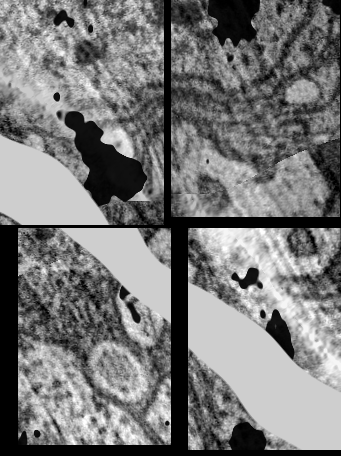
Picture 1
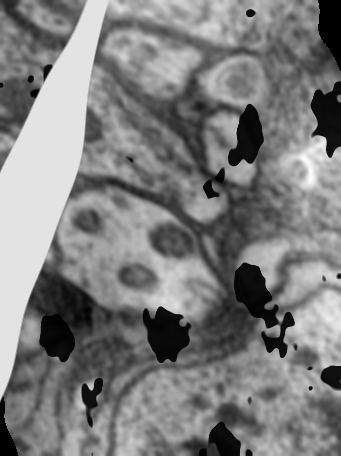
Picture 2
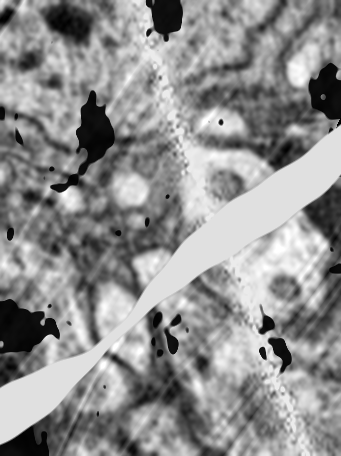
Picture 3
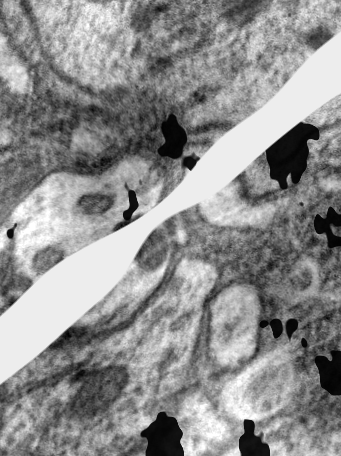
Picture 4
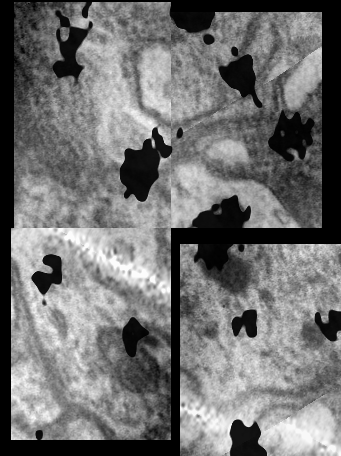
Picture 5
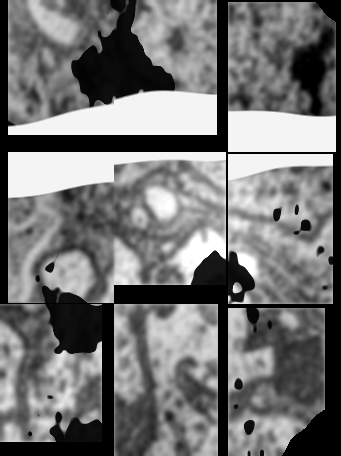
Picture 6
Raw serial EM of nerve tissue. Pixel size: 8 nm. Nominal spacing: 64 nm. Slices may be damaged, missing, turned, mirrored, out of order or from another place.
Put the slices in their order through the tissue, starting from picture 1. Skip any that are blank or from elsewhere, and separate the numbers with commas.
1, 2, 4, 5, 3, 6

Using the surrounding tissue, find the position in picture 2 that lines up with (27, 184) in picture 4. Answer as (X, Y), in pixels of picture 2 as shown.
(75, 296)

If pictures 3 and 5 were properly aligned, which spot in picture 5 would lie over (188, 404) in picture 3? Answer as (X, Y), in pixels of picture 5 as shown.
(49, 365)

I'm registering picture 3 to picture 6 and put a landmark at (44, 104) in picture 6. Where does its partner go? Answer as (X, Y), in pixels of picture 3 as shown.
(23, 246)

